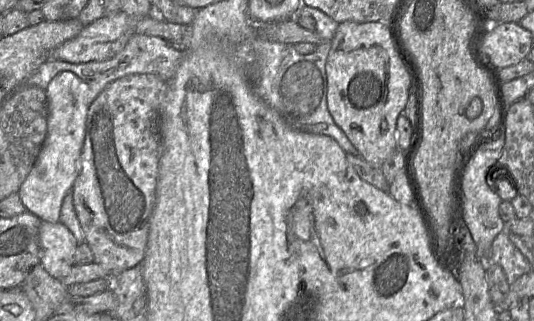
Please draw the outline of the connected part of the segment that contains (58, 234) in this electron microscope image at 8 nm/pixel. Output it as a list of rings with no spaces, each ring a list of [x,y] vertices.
[[[42,221],[39,229],[39,259],[44,269],[62,280],[75,266],[78,247],[73,233],[60,221]]]

